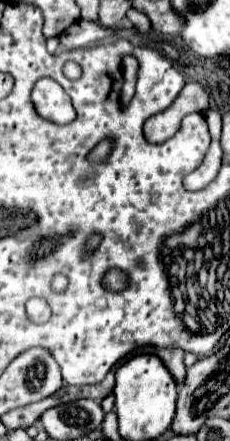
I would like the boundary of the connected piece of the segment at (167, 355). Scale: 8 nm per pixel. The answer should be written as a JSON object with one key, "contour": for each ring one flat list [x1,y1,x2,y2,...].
{"contour":[[165,349,163,351,163,355,157,355,159,359,163,359,163,363,165,363,165,367,169,369,169,373,175,377,175,381,177,383,183,383,183,377,185,377,185,365,183,365,183,351,169,351,169,349]]}

